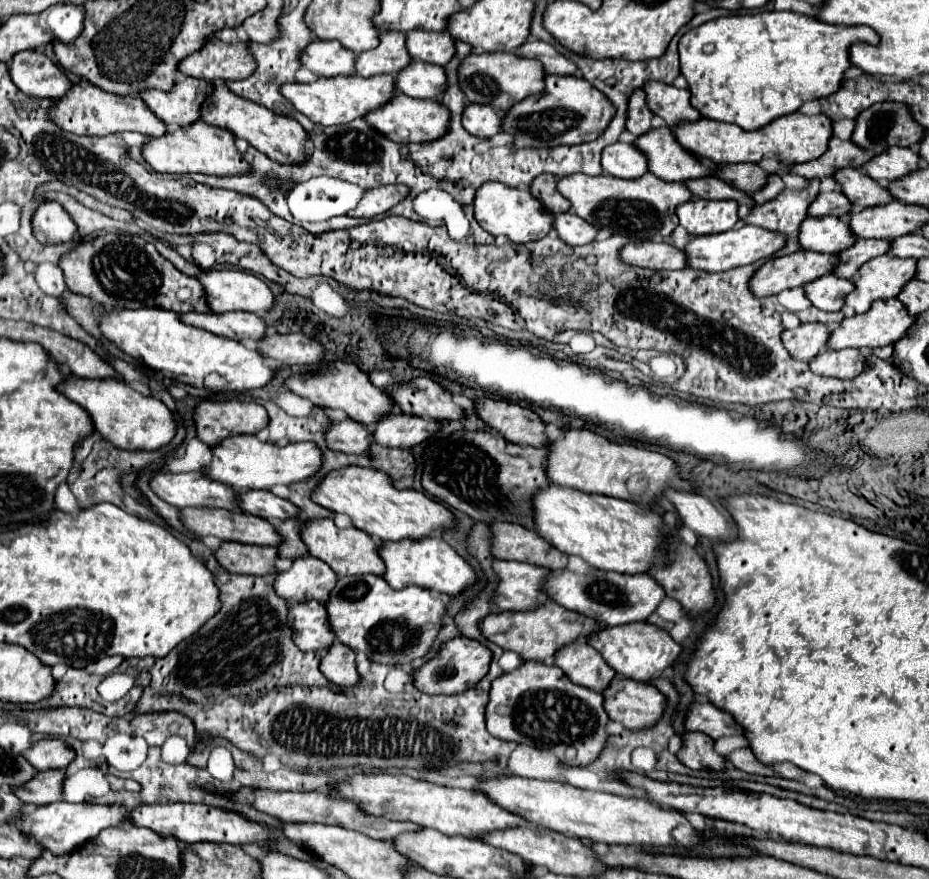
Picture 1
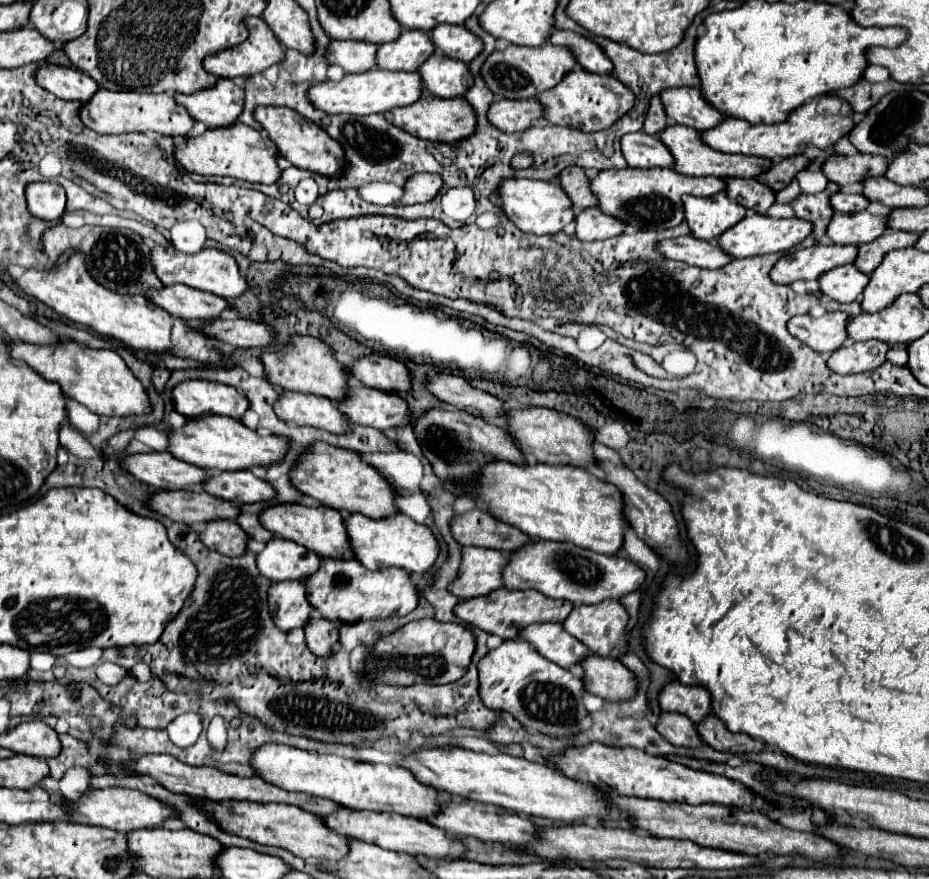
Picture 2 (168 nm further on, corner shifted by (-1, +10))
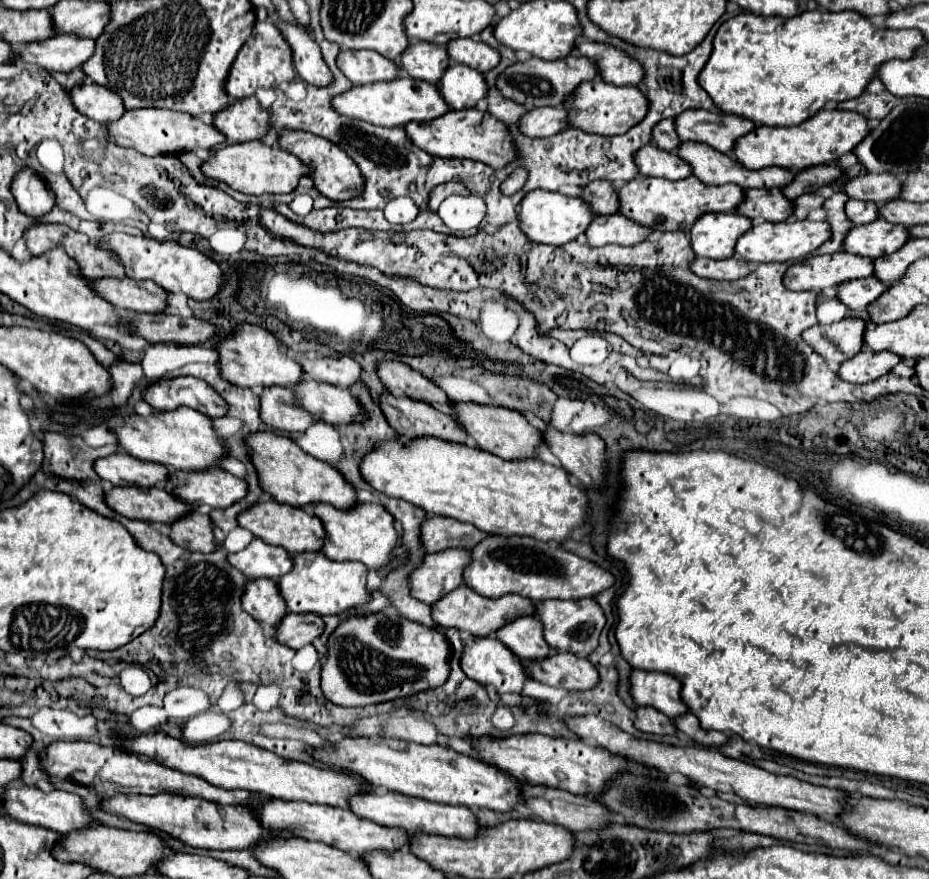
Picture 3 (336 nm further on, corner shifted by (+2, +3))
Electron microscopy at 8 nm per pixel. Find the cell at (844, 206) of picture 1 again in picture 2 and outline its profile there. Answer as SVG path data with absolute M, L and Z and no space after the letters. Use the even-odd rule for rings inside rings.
M837 191L835 195L831 195L831 207L839 213L853 213L853 211L863 211L867 209L869 201L863 197L863 195L847 195L847 193L841 193Z

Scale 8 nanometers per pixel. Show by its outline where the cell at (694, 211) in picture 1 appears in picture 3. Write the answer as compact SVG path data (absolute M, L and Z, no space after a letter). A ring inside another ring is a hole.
M704 214L692 226L692 250L702 258L732 258L736 240L750 228L752 220L742 214Z

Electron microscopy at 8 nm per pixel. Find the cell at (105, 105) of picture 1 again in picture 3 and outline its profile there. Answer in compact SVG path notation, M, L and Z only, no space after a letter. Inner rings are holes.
M142 108L142 110L126 110L120 120L110 122L108 140L122 148L134 148L144 156L158 156L158 154L180 154L196 148L212 150L214 146L222 144L226 136L216 126L204 124L196 116L174 112L174 110Z

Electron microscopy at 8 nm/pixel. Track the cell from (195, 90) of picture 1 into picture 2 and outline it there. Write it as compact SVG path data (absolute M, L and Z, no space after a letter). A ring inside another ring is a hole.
M217 79L213 87L207 87L203 91L191 93L191 95L173 95L175 101L189 111L189 115L195 121L201 121L205 127L227 127L237 121L237 115L243 109L243 89L233 85L231 79Z

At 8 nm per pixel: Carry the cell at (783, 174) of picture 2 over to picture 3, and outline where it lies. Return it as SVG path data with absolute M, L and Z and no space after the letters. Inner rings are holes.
M826 164L826 166L812 166L806 168L802 172L796 174L796 180L786 186L782 192L786 198L796 200L798 196L806 194L806 192L816 192L828 184L832 184L834 180L838 180L842 176L842 168L838 164Z

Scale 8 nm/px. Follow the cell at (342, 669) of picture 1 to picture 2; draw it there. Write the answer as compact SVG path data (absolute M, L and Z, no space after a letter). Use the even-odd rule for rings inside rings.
M311 619L305 627L305 641L313 655L325 659L333 655L333 645L339 643L339 623L327 619Z

